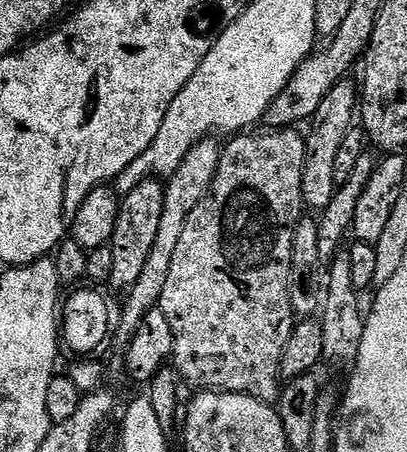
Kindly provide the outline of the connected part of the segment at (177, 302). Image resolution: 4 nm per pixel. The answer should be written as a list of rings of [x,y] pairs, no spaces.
[[[280,128],[275,132],[268,132],[272,134],[252,134],[256,132],[244,132],[239,136],[233,137],[231,139],[232,142],[227,147],[226,145],[220,151],[220,163],[218,164],[218,168],[216,169],[216,175],[214,176],[214,180],[212,181],[212,188],[208,191],[208,195],[200,201],[198,204],[198,208],[194,208],[194,212],[190,212],[190,216],[186,220],[186,228],[182,228],[182,236],[178,240],[178,249],[174,252],[174,264],[170,264],[170,276],[166,276],[166,288],[162,290],[162,296],[160,297],[159,309],[166,316],[166,320],[170,320],[170,328],[174,332],[174,344],[175,348],[172,350],[172,358],[174,359],[174,367],[180,377],[183,379],[185,383],[190,387],[197,386],[195,389],[197,391],[224,391],[226,393],[232,394],[248,394],[251,397],[256,397],[258,400],[262,402],[266,402],[269,404],[275,403],[277,399],[279,399],[282,391],[282,377],[280,372],[280,365],[283,362],[283,354],[285,348],[287,348],[287,342],[291,338],[292,330],[295,329],[298,323],[298,315],[295,310],[292,308],[292,298],[291,298],[291,290],[293,285],[292,280],[292,249],[294,248],[295,242],[295,234],[296,228],[300,223],[302,213],[304,210],[303,205],[303,194],[302,190],[302,176],[304,175],[304,157],[308,154],[308,148],[303,137],[300,138],[296,135],[297,131],[292,128]]]

